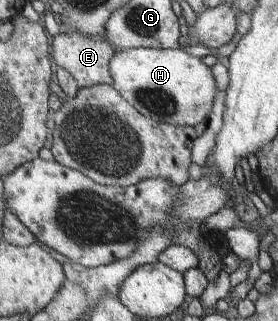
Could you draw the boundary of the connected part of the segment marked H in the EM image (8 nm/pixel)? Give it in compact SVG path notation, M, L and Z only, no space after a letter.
M132 48L117 50L111 59L113 86L140 113L157 122L179 126L205 123L218 93L216 77L202 59L178 48Z

